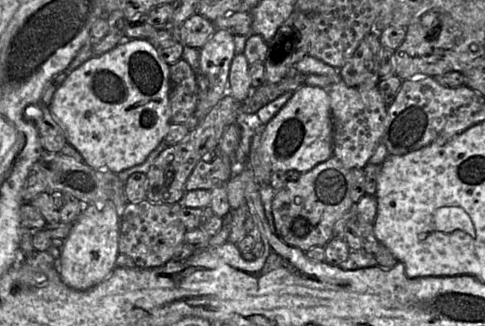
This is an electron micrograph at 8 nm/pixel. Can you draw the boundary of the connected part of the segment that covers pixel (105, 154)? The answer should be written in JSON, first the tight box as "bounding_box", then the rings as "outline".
{"bounding_box":[50,39,170,173],"outline":[[[148,39],[122,40],[110,51],[92,56],[74,69],[55,91],[50,110],[63,127],[67,142],[83,157],[84,162],[97,170],[119,173],[143,163],[164,140],[170,119],[170,65],[161,57],[159,49]]]}

